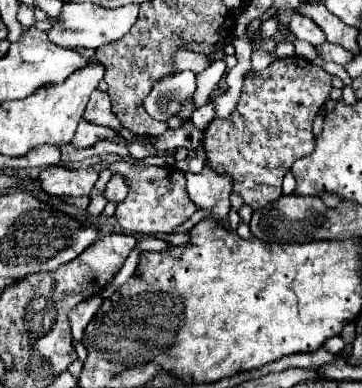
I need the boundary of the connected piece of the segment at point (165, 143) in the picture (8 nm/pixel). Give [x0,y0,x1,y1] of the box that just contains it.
[137,121,203,151]

